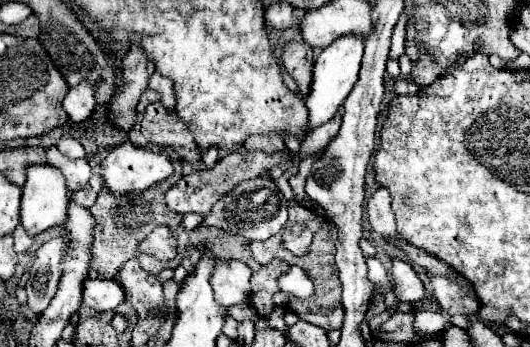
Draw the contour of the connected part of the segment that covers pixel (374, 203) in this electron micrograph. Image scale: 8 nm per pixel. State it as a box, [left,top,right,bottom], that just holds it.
[367,187,397,237]

